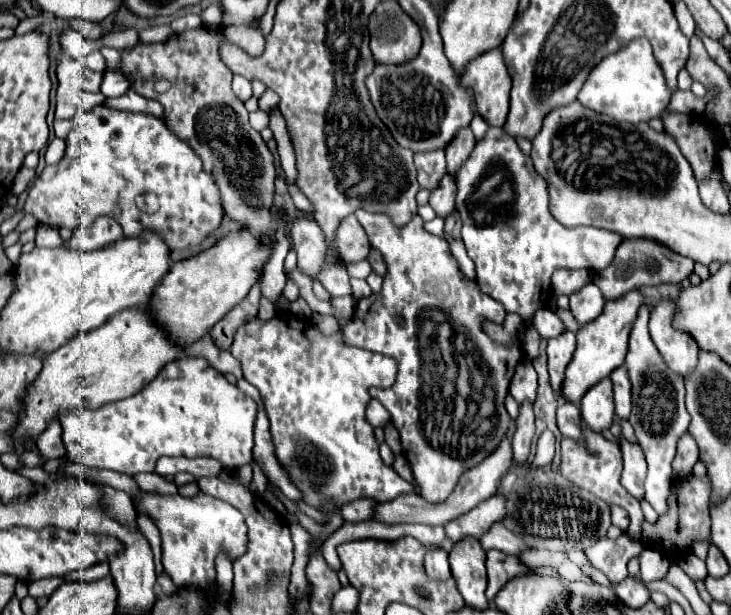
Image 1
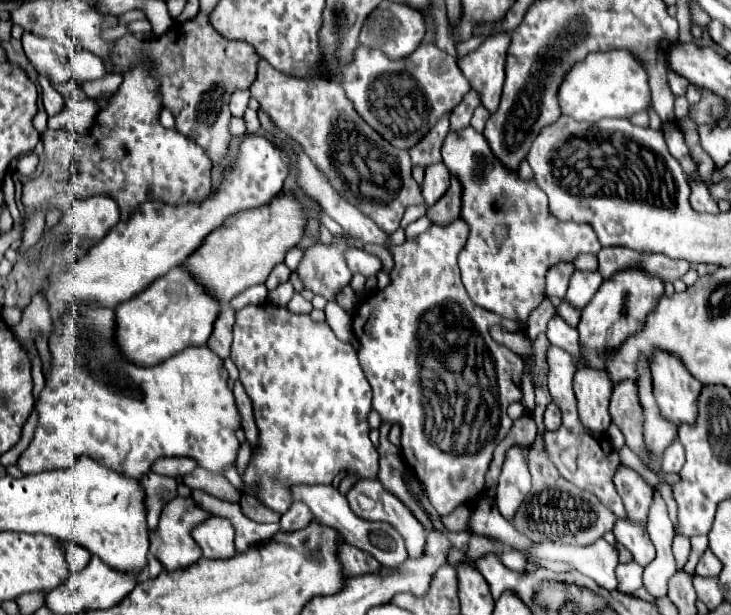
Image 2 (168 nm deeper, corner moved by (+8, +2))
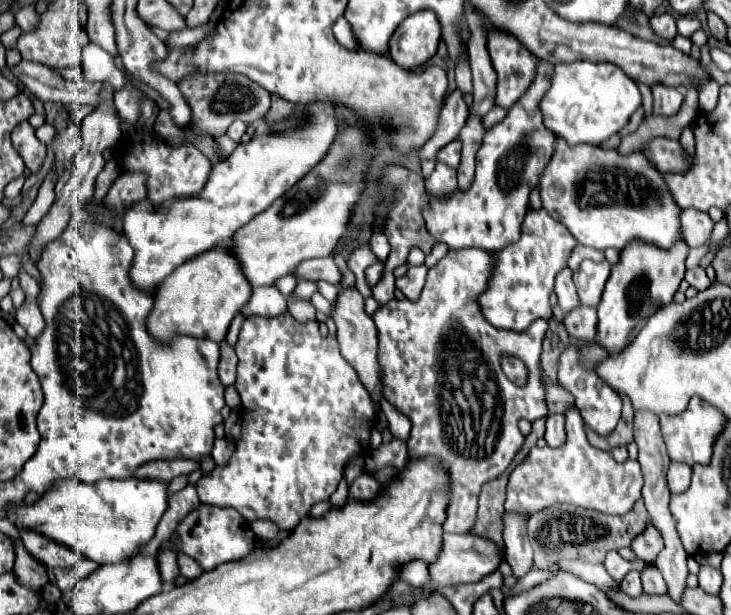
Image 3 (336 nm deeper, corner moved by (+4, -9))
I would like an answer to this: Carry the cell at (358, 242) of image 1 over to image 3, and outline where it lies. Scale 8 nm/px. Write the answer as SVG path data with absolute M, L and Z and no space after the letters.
M356 286L350 288L340 288L338 298L332 306L332 320L336 322L336 338L340 344L340 352L342 356L354 366L354 370L358 372L362 384L366 386L366 390L370 392L372 400L378 402L382 396L382 386L380 386L380 366L376 360L376 350L378 350L378 338L376 338L376 326L372 322L372 316L368 316L364 312L364 298L362 294L356 290Z

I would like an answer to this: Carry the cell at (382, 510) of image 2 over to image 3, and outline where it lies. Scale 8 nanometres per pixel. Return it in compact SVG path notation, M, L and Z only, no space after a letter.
M362 474L358 476L352 484L350 484L350 500L358 500L358 502L370 502L374 498L378 498L382 492L382 484L376 482L376 478Z

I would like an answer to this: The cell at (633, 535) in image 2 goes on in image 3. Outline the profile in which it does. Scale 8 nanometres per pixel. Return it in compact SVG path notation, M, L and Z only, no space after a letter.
M646 564L644 570L640 572L640 578L642 578L644 592L666 594L666 584L664 584L664 578L660 576L660 570L656 568L656 564Z

